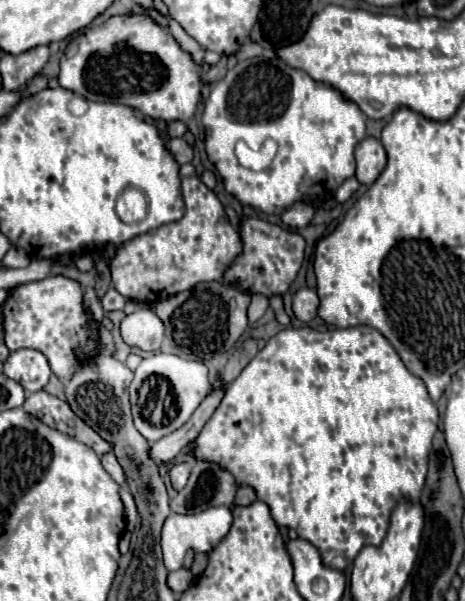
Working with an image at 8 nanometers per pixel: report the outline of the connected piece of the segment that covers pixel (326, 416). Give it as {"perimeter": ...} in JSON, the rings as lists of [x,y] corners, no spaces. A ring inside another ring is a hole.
{"perimeter":[[[356,325],[350,329],[334,329],[334,331],[318,333],[314,329],[302,327],[302,329],[280,331],[264,345],[262,351],[258,351],[258,355],[244,367],[238,379],[234,379],[228,385],[222,403],[218,405],[214,415],[208,419],[208,425],[204,425],[204,429],[200,431],[200,437],[196,437],[196,441],[192,441],[190,447],[198,459],[216,461],[218,465],[224,465],[224,469],[228,469],[236,477],[238,485],[254,487],[258,499],[270,505],[272,517],[280,527],[284,525],[294,529],[300,535],[300,539],[310,541],[320,551],[324,565],[342,571],[356,559],[362,547],[366,545],[378,547],[382,543],[388,531],[390,513],[396,507],[400,497],[406,495],[414,501],[419,500],[420,491],[426,481],[428,453],[430,453],[432,437],[436,429],[438,429],[438,409],[434,407],[424,383],[418,377],[412,377],[412,373],[408,373],[398,353],[376,329],[368,325]]]}

